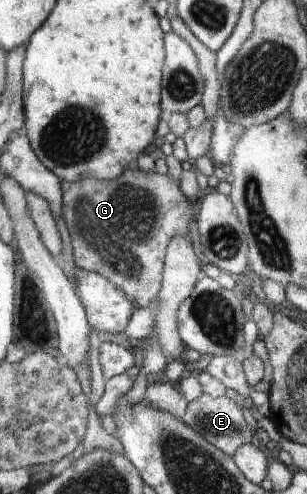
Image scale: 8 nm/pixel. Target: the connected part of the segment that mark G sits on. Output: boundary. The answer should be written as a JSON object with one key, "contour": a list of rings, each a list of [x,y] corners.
{"contour":[[[135,164],[127,167],[118,179],[112,180],[98,180],[98,179],[82,179],[78,182],[66,182],[62,181],[62,199],[64,205],[62,205],[62,215],[64,216],[64,221],[68,226],[68,231],[70,232],[70,238],[72,241],[72,254],[74,255],[74,264],[84,270],[91,270],[92,272],[97,272],[99,275],[102,275],[106,281],[110,281],[110,283],[114,283],[124,295],[128,295],[132,302],[134,303],[134,307],[136,309],[142,309],[142,307],[148,307],[154,299],[156,299],[156,295],[158,295],[158,291],[160,291],[162,287],[162,279],[163,279],[163,266],[165,263],[166,249],[168,245],[170,245],[170,241],[174,239],[174,235],[184,235],[184,237],[188,237],[190,240],[190,222],[191,216],[193,215],[193,207],[189,202],[189,199],[184,196],[182,193],[178,183],[167,175],[159,175],[154,172],[144,172],[140,171]]]}

